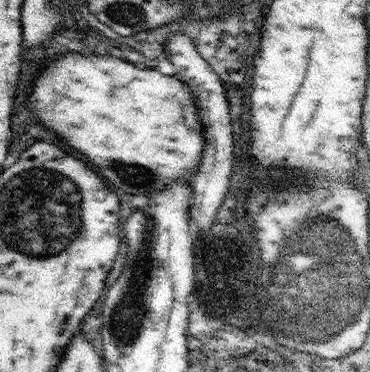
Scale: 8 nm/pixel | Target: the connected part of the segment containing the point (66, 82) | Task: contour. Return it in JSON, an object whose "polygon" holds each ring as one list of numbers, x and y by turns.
{"polygon":[[67,53,55,57,41,69,29,87,29,107,47,129,61,135,61,139,87,155,87,161,107,179,111,185,131,195,143,195,165,191,179,178,190,179,199,167,203,153,203,131,197,117,197,105,190,87,177,77,161,75,153,69,137,69,117,57,95,55,95,59]]}

